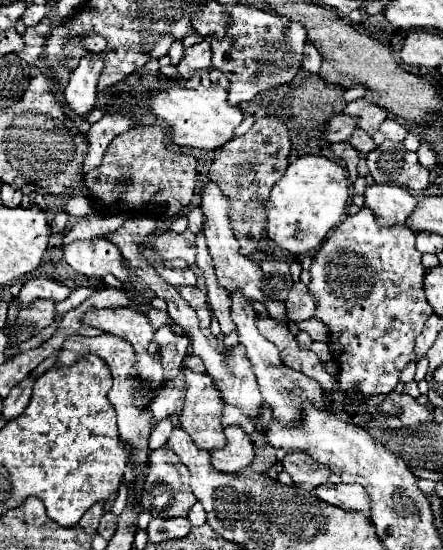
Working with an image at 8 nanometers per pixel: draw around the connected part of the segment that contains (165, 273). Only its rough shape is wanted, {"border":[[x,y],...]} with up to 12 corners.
{"border":[[161,259],[151,265],[165,281],[179,285],[195,285],[191,269],[169,269]]}

